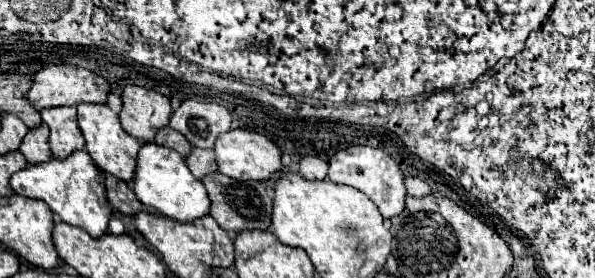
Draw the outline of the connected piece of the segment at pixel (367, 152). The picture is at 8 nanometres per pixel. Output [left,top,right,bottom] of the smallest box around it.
[328,145,408,219]

